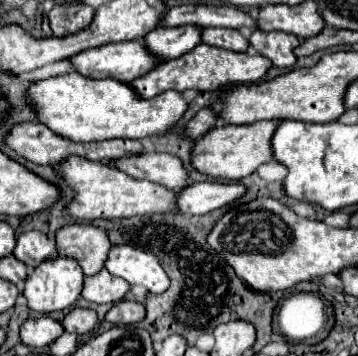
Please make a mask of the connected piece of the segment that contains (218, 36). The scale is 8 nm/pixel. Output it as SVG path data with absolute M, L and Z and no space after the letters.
M204 28L202 42L234 52L246 52L250 46L248 40L238 30L228 30L228 28Z

